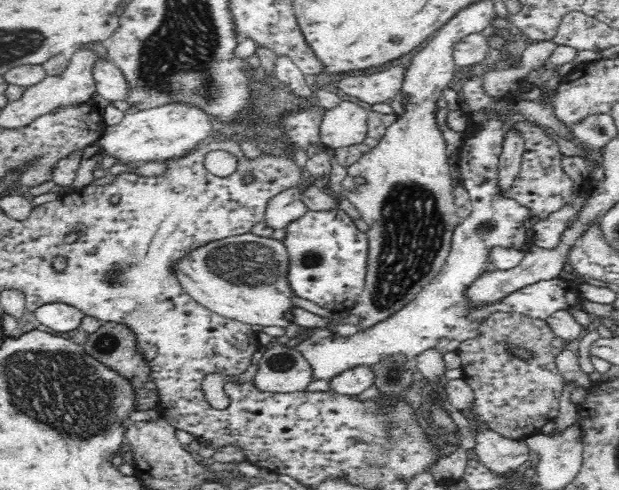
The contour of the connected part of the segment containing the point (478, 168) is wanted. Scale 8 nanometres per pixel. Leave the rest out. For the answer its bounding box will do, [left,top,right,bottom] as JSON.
[295,31,579,382]

